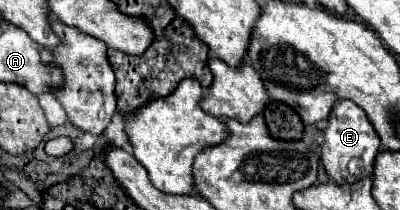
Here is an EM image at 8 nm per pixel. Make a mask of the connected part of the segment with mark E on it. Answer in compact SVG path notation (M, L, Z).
M350 100L338 102L334 110L328 116L328 126L324 128L324 142L322 142L322 164L328 172L328 176L336 184L352 184L360 178L370 176L374 168L374 158L380 150L380 138L374 130L374 126L368 122L366 112L358 108Z

